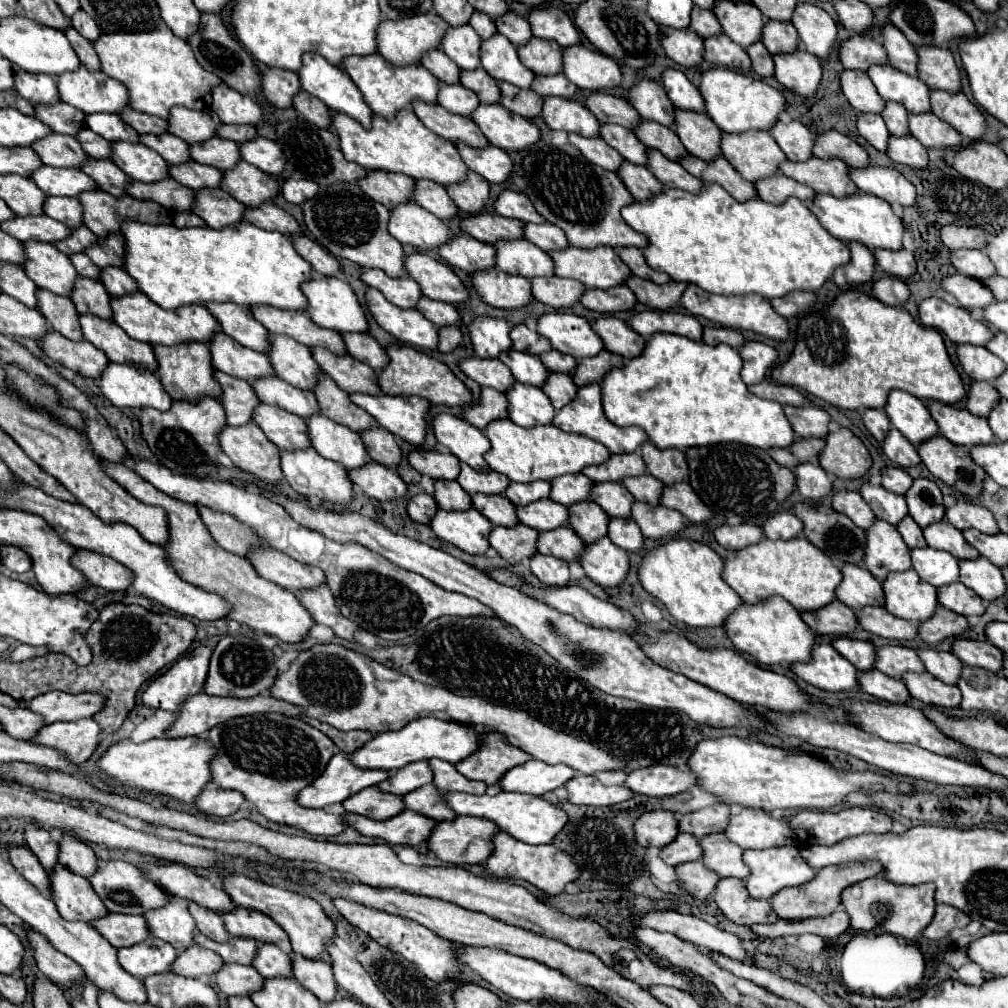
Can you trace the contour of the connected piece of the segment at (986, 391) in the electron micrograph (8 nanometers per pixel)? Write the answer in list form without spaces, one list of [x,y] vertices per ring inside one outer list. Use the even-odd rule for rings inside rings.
[[[975,381],[971,383],[971,389],[967,393],[967,411],[975,413],[979,417],[987,417],[987,413],[999,403],[999,393],[993,389],[991,383]]]

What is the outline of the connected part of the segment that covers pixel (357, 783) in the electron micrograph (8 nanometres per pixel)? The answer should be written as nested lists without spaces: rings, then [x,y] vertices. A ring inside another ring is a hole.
[[[339,751],[331,757],[323,775],[299,793],[299,803],[303,807],[327,807],[333,803],[343,803],[347,797],[359,793],[365,787],[379,785],[389,777],[387,771],[379,769],[359,769],[351,763],[349,755]]]

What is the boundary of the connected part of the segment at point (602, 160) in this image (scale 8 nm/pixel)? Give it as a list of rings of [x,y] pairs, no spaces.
[[[569,133],[569,143],[575,145],[591,163],[609,171],[617,171],[623,161],[623,157],[615,149],[611,149],[601,137],[581,137]]]

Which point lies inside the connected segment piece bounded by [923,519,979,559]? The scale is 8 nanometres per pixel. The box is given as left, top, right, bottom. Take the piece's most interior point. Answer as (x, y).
(941, 535)

